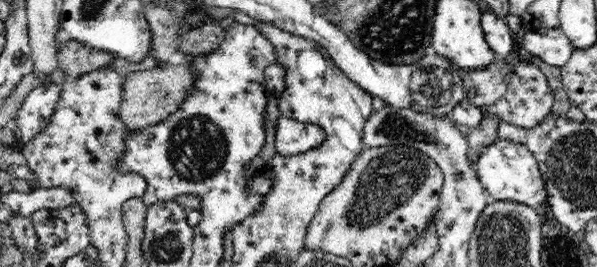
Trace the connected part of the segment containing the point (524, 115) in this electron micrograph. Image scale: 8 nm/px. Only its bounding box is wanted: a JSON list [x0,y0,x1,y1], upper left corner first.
[483,55,554,129]

